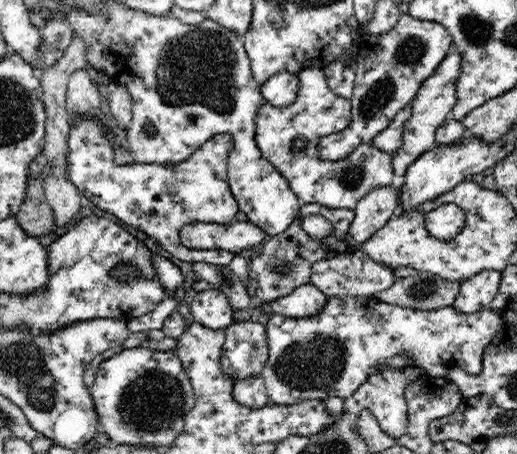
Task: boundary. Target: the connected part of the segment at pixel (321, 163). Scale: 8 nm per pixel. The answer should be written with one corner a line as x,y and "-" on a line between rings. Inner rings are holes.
310,68
302,70
297,74
300,80
300,88
296,100
290,106
276,108
269,102
263,100
257,108
256,113
256,147
262,151
262,156
271,162
288,179
292,192
297,196
302,204
316,203
326,208
346,208
354,210
357,202
360,202
368,192
374,188
390,185
392,177
395,175
391,163
391,154
384,153
372,143
361,145
356,148
350,156
335,162
320,159
317,153
318,144
321,139
331,136
333,133
342,132
351,121
351,99
345,99
336,95
327,84
323,70
-
296,139
308,141
304,151
293,152
293,143

